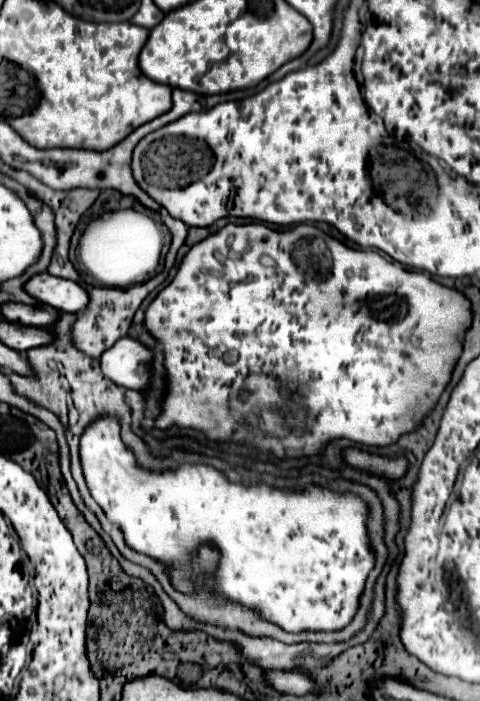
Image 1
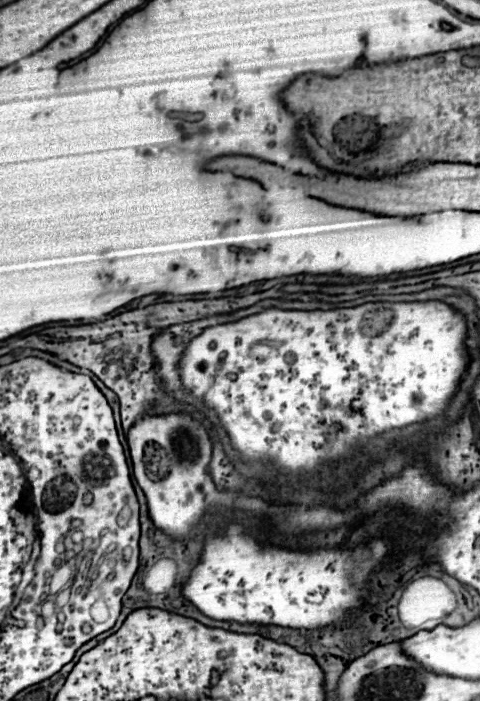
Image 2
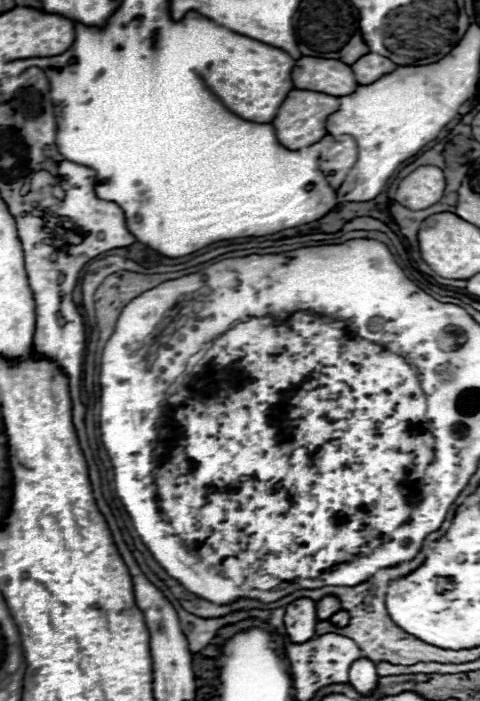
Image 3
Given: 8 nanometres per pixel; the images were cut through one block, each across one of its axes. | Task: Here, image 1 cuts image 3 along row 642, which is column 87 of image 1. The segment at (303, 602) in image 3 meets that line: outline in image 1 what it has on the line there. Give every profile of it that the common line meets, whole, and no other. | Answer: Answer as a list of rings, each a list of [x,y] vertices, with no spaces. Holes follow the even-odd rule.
[[[48,272],[34,274],[24,284],[24,288],[32,298],[36,298],[36,300],[40,300],[56,310],[76,314],[88,304],[88,294],[80,284],[52,276]]]

